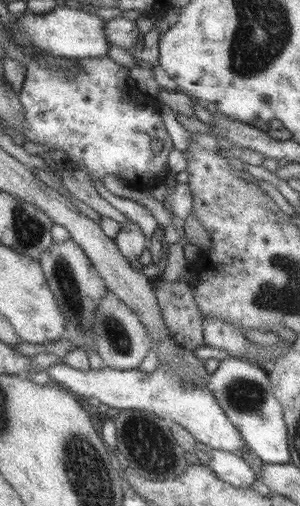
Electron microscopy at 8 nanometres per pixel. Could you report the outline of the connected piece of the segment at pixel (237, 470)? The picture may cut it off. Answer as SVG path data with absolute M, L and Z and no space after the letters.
M206 449L206 451L209 460L205 465L219 480L237 488L247 488L257 478L240 455L223 450Z

